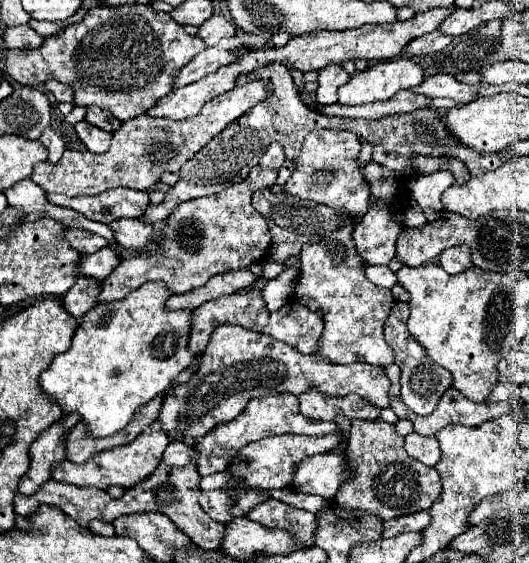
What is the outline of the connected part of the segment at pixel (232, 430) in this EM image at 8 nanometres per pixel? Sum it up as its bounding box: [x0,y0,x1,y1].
[191,395,339,475]

